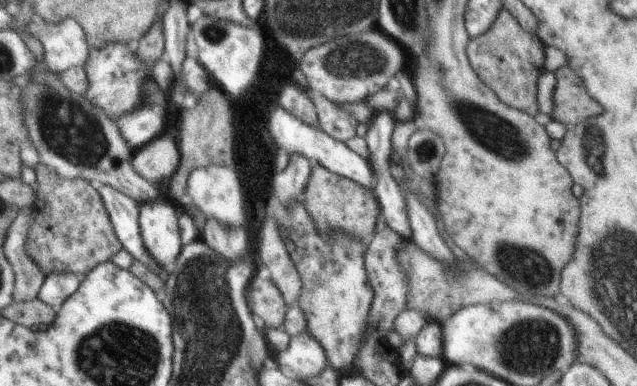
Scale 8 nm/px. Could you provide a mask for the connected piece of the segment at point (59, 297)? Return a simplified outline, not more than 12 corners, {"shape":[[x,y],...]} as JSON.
{"shape":[[54,273],[40,299],[61,311],[81,289],[83,276]]}

